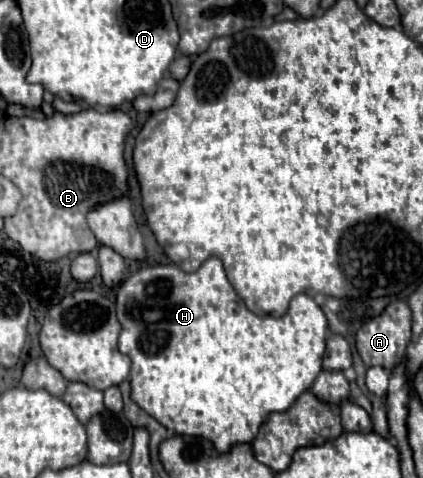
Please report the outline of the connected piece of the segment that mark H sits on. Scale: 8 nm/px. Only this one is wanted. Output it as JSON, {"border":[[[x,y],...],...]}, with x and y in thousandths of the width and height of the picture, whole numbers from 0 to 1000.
{"border":[[[513,538],[489,542],[466,567],[437,571],[418,554],[362,554],[362,559],[333,559],[324,571],[314,571],[305,584],[296,584],[277,600],[277,667],[286,676],[286,701],[281,701],[281,734],[310,747],[310,831],[314,839],[343,856],[357,872],[366,872],[385,893],[414,902],[418,910],[456,910],[456,914],[485,914],[504,923],[508,939],[518,948],[537,948],[551,931],[565,927],[593,927],[608,914],[612,893],[631,881],[631,872],[650,860],[683,856],[697,835],[730,818],[745,789],[759,776],[759,755],[768,743],[768,713],[773,713],[773,667],[759,642],[721,613],[707,613],[688,626],[683,651],[669,663],[612,663],[593,655],[579,634],[560,621],[556,605],[546,600],[527,550]]]}

